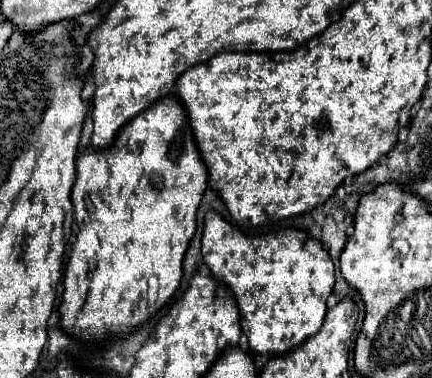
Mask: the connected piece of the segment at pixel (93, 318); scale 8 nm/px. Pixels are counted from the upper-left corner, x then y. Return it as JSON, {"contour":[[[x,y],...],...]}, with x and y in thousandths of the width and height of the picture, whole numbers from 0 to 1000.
{"contour":[[[389,251],[370,267],[361,267],[352,283],[301,315],[287,336],[278,336],[264,378],[245,394],[218,394],[199,389],[176,426],[176,484],[167,495],[167,542],[171,542],[171,579],[181,590],[181,622],[162,664],[162,690],[153,701],[148,722],[148,786],[139,807],[139,860],[148,876],[185,902],[245,902],[250,892],[282,892],[301,886],[315,865],[324,865],[343,839],[352,839],[370,812],[384,807],[384,796],[407,775],[417,738],[421,738],[421,685],[440,648],[440,632],[454,611],[454,553],[463,542],[463,526],[481,495],[481,447],[472,442],[472,426],[463,421],[444,341],[435,336],[435,304],[426,304],[426,288],[417,272],[407,272],[407,251]]]}

